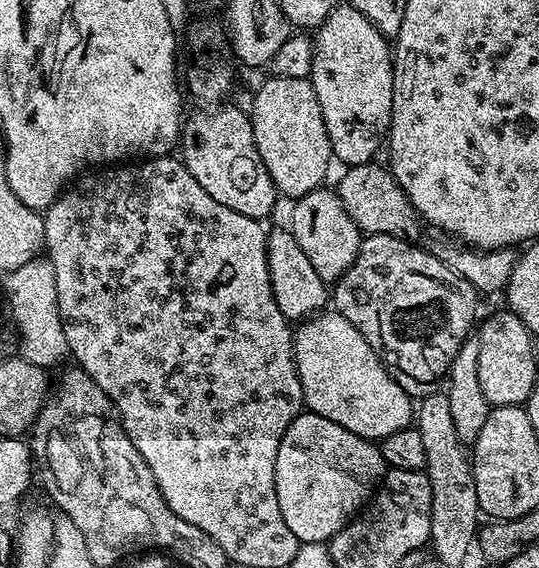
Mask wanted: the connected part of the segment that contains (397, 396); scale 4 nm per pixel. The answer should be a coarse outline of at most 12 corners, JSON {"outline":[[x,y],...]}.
{"outline":[[336,311],[293,330],[305,408],[375,443],[416,405]]}

